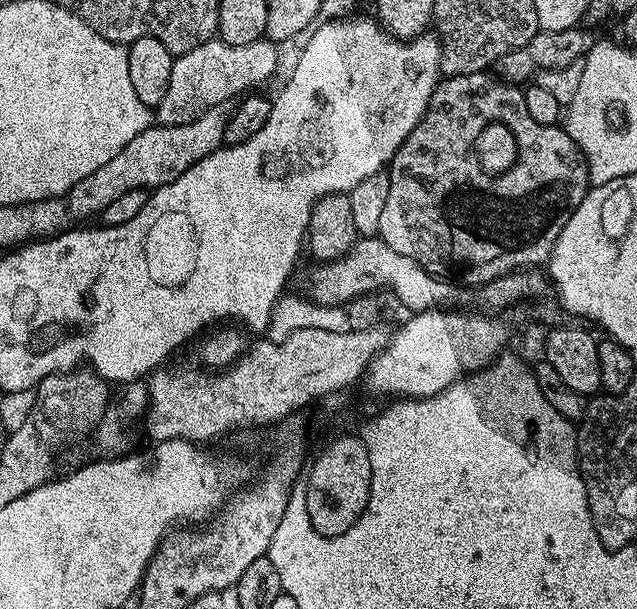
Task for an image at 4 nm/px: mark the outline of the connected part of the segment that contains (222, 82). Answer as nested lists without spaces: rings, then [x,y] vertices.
[[[213,37],[190,49],[190,53],[175,56],[166,97],[154,109],[155,122],[166,126],[186,125],[206,113],[208,107],[222,105],[243,96],[249,89],[259,88],[256,86],[266,82],[280,63],[276,51],[279,51],[277,44],[267,38],[250,45],[230,45]]]

